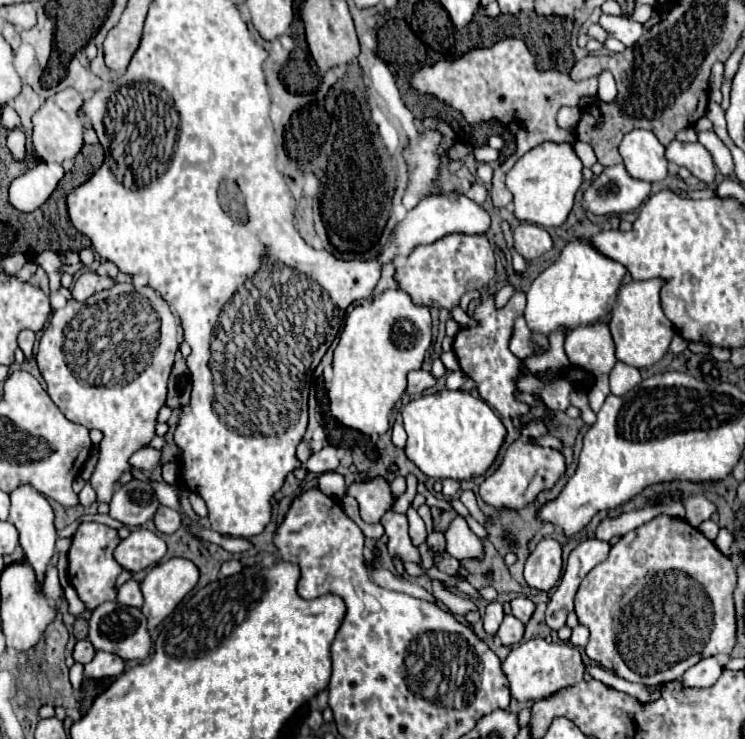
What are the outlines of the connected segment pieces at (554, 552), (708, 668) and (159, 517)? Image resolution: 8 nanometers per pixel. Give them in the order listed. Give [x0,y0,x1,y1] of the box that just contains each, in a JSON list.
[[525,537,561,591],[683,657,721,689],[155,505,181,533]]

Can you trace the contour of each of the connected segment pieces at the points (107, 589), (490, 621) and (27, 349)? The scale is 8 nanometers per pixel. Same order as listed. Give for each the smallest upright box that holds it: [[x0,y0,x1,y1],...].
[[69,521,123,611],[485,602,503,635],[19,329,35,357]]

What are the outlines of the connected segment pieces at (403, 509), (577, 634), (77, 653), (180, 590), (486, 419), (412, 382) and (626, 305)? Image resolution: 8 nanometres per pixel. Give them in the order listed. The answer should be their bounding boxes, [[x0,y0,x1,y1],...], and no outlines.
[[392,475,418,514],[571,625,589,647],[73,639,95,663],[141,557,197,631],[401,391,507,481],[407,369,435,395],[609,279,675,367]]

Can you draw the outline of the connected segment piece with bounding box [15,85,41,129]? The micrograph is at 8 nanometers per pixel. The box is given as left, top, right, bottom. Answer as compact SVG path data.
M23 85L21 93L19 93L19 99L15 101L15 107L17 107L17 113L21 117L23 129L31 129L31 115L39 109L39 105L41 105L39 95L29 85Z

